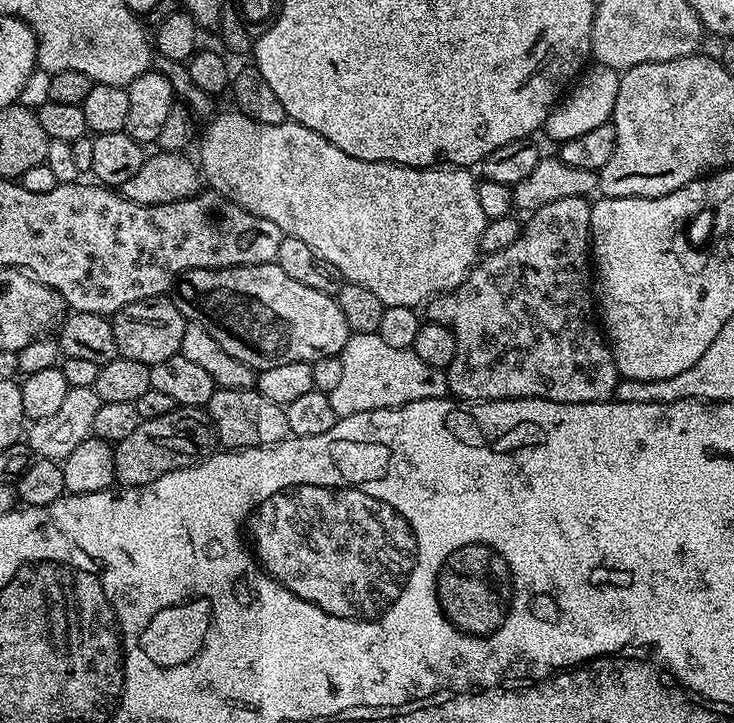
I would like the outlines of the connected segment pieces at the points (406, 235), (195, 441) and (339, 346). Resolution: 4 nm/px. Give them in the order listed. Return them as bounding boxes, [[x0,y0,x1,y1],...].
[[198,110,486,309],[114,406,217,489],[170,262,350,370]]

